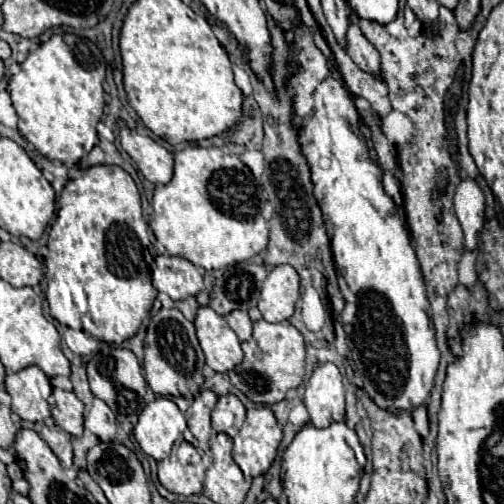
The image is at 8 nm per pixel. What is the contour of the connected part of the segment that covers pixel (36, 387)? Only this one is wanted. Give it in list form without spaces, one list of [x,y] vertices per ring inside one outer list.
[[[27,366],[15,374],[9,374],[5,378],[5,390],[11,396],[11,410],[23,420],[43,424],[51,416],[47,404],[51,382],[37,366]]]

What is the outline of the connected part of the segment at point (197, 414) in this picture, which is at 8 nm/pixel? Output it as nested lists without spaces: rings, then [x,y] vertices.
[[[201,390],[201,394],[195,398],[195,402],[185,412],[188,427],[184,432],[184,439],[205,452],[209,450],[209,438],[213,434],[211,410],[215,408],[215,402],[217,402],[215,392]]]

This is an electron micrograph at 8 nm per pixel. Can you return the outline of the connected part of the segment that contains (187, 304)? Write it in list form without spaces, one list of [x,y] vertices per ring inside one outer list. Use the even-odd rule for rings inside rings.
[[[191,296],[191,298],[185,298],[183,302],[175,302],[175,308],[177,308],[177,310],[181,310],[181,312],[183,312],[183,316],[185,316],[187,320],[195,320],[199,304],[197,304],[197,300]]]

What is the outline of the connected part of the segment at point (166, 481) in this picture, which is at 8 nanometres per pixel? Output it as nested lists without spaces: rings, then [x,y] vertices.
[[[175,452],[159,462],[159,482],[175,494],[191,496],[199,494],[203,490],[203,478],[205,478],[205,466],[183,466]]]

